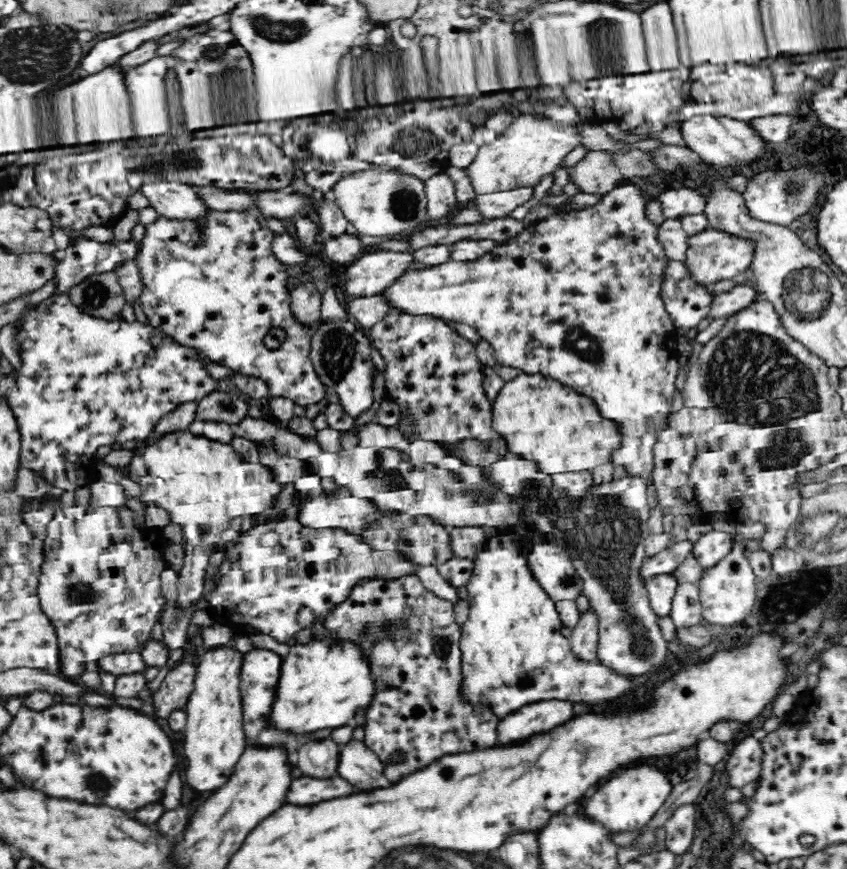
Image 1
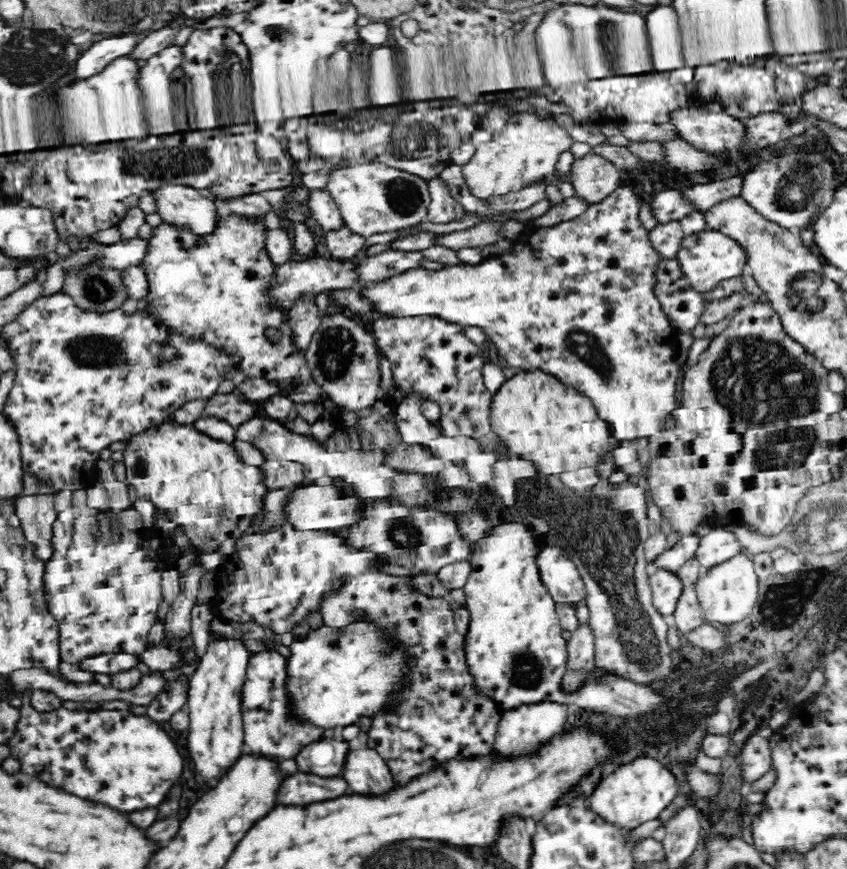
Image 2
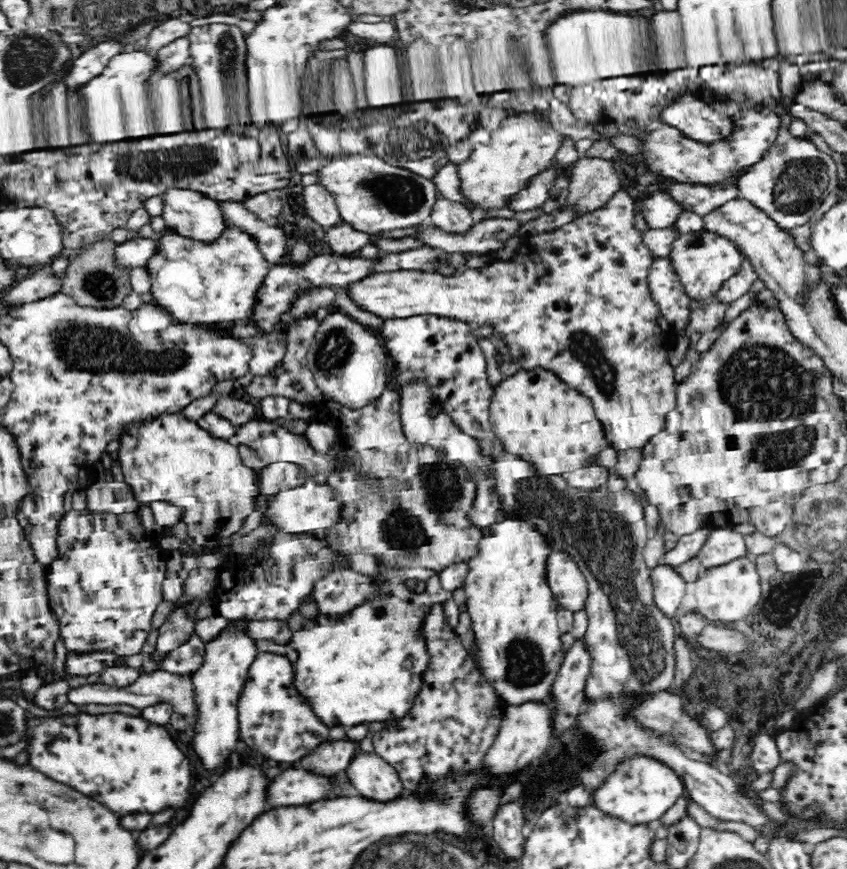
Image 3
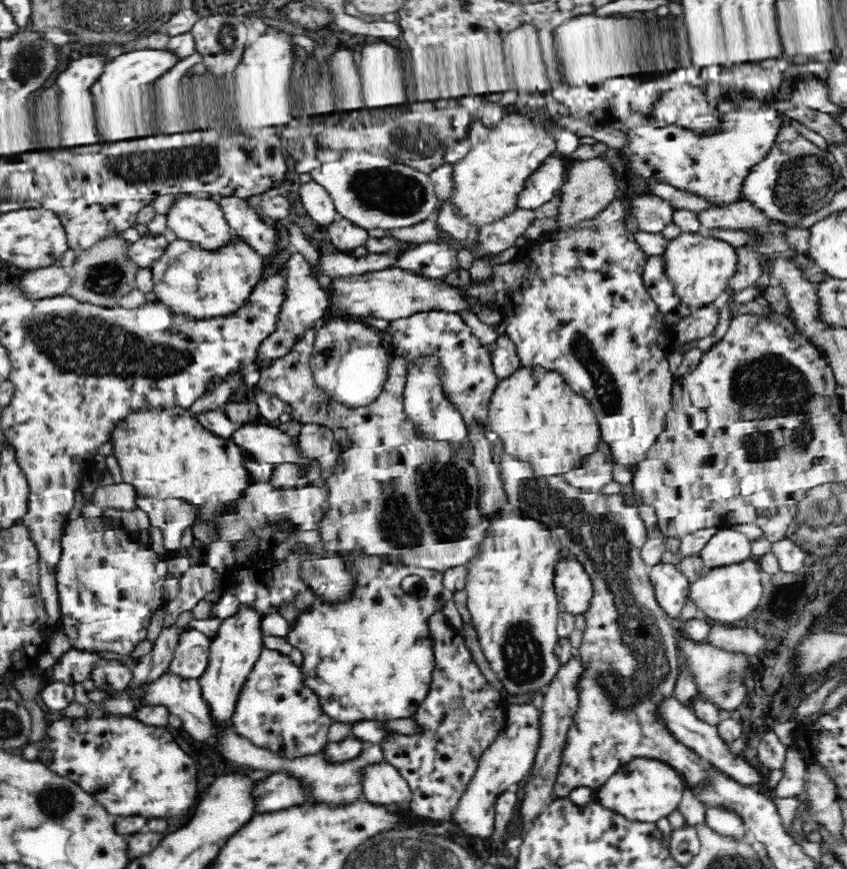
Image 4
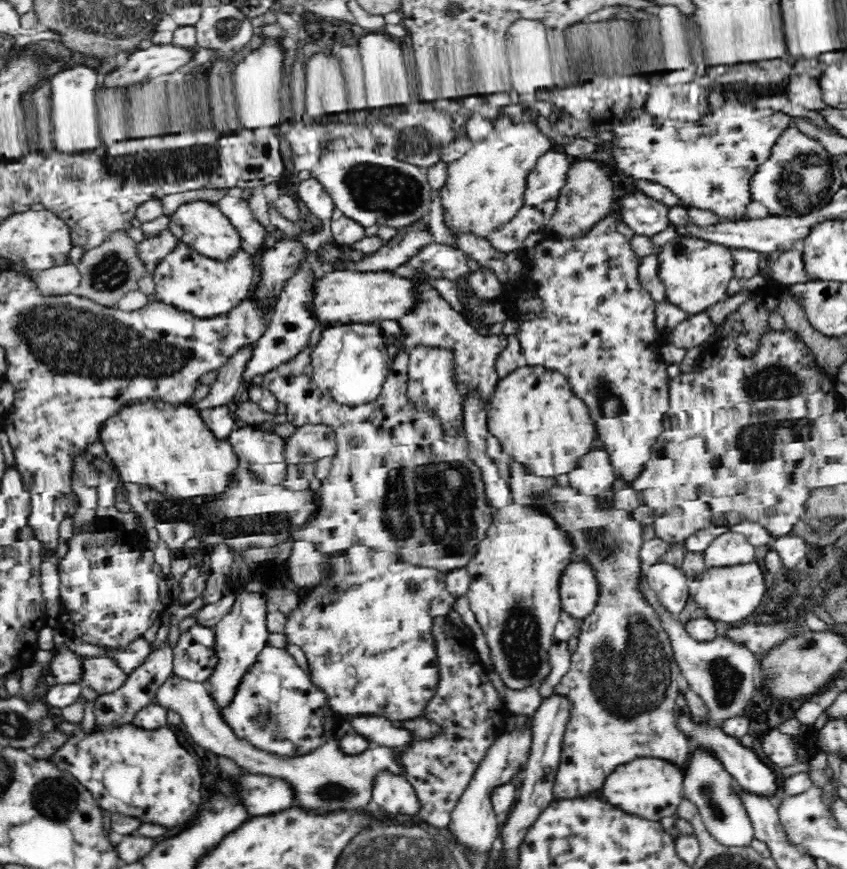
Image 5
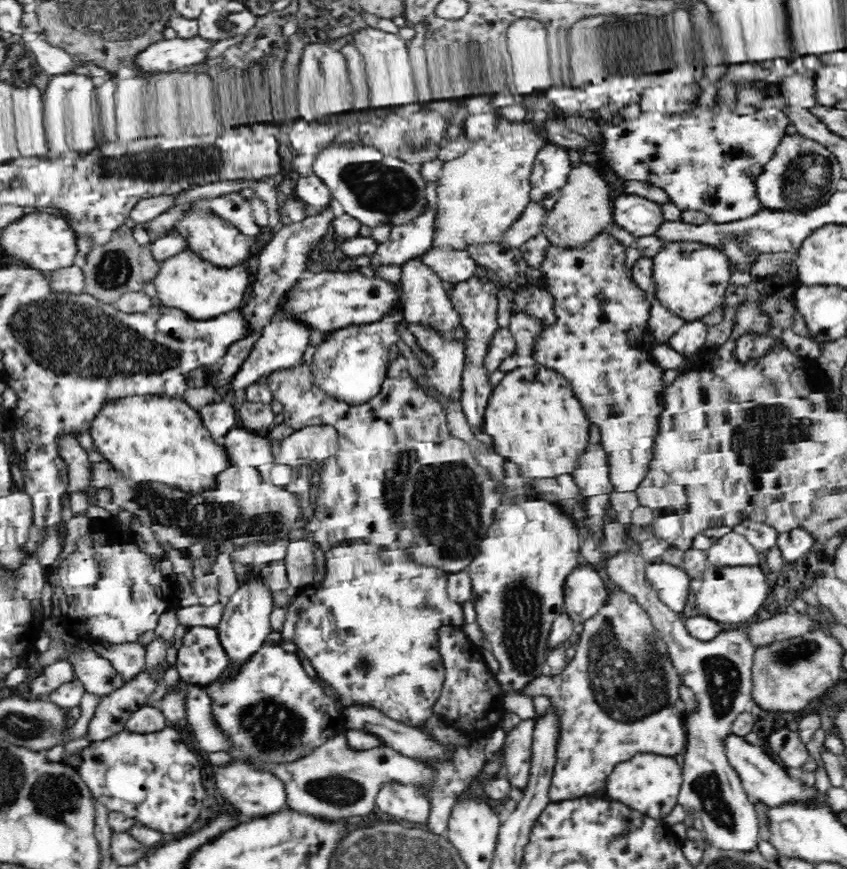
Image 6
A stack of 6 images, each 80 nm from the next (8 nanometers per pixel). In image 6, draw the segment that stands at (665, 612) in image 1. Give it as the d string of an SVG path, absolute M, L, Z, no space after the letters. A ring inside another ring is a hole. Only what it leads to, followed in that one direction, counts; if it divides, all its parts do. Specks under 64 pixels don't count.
M647 564L645 579L657 597L668 608L679 614L687 607L688 594L696 583L684 569L673 564Z

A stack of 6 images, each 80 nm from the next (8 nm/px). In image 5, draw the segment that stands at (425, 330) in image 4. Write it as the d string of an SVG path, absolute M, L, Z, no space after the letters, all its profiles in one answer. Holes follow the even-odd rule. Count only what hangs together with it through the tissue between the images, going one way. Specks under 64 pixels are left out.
M418 268L415 269L414 274L424 276L410 276L410 281L414 283L414 285L411 286L411 292L413 292L414 301L416 302L414 302L412 308L408 310L406 316L397 320L402 328L402 335L399 335L395 339L395 342L401 349L412 348L414 345L419 344L454 349L454 351L456 351L456 368L459 381L458 389L460 389L460 393L462 393L462 400L470 389L478 389L478 391L482 393L482 397L488 402L499 382L499 377L496 374L496 360L498 360L498 356L502 354L502 350L508 346L508 340L506 339L507 334L503 334L502 332L498 335L481 336L476 333L476 330L468 325L460 312L454 312L452 306L450 306L450 304L444 300L442 294L436 290L436 286L432 286L430 282L426 282L426 280L430 280L430 276Z

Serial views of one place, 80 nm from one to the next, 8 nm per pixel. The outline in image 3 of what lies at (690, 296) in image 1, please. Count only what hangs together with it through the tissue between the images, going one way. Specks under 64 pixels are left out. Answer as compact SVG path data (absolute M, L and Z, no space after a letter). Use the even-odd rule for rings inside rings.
M654 257L649 270L648 286L662 317L671 324L673 331L680 330L692 314L692 300L681 291L680 281L674 275L668 258Z

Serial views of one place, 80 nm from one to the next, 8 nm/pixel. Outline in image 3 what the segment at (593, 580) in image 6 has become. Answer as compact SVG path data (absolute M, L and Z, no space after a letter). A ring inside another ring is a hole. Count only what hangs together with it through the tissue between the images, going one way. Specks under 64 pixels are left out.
M555 550L553 552L554 554L550 554L552 560L548 560L548 585L550 585L555 599L564 610L572 613L584 610L589 596L588 581L584 577L584 573L580 571L579 565L568 554L560 554Z

